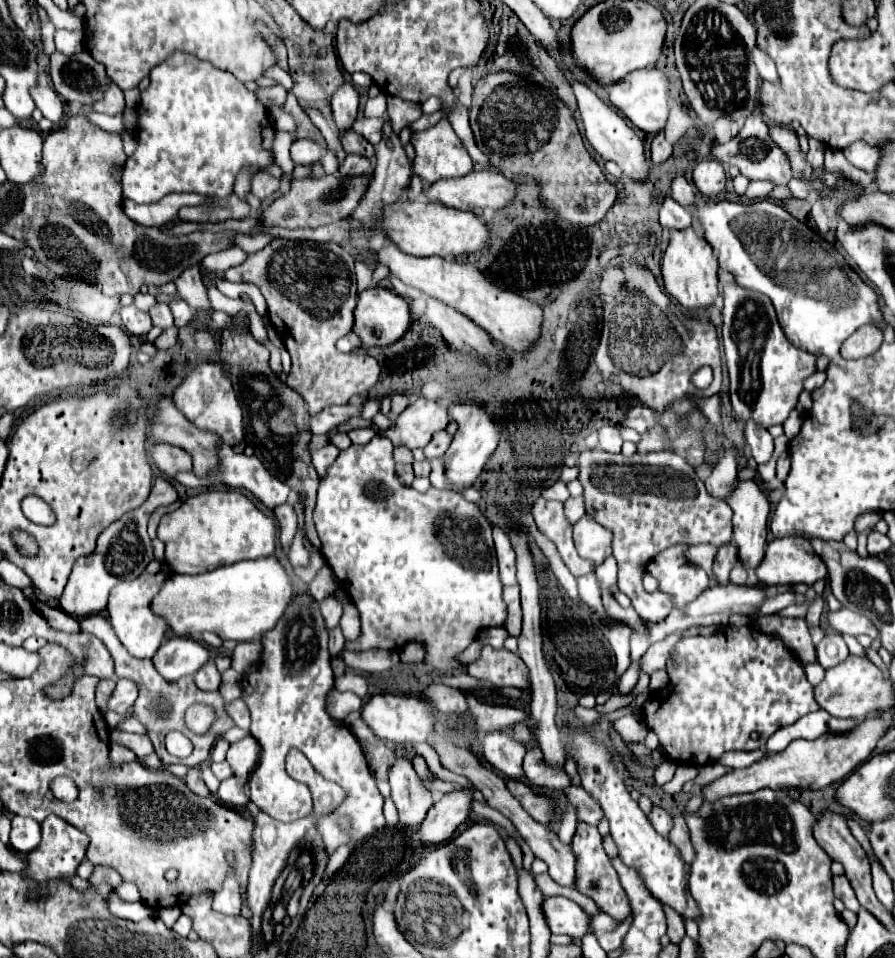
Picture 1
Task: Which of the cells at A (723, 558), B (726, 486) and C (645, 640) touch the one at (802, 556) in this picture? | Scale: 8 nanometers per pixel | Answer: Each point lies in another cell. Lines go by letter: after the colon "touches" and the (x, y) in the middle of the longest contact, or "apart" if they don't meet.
A: apart
B: apart
C: touches (757, 579)

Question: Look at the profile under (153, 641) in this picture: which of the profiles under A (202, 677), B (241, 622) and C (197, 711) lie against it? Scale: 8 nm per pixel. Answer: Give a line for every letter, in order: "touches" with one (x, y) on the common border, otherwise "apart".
A: apart
B: touches (152, 609)
C: apart

